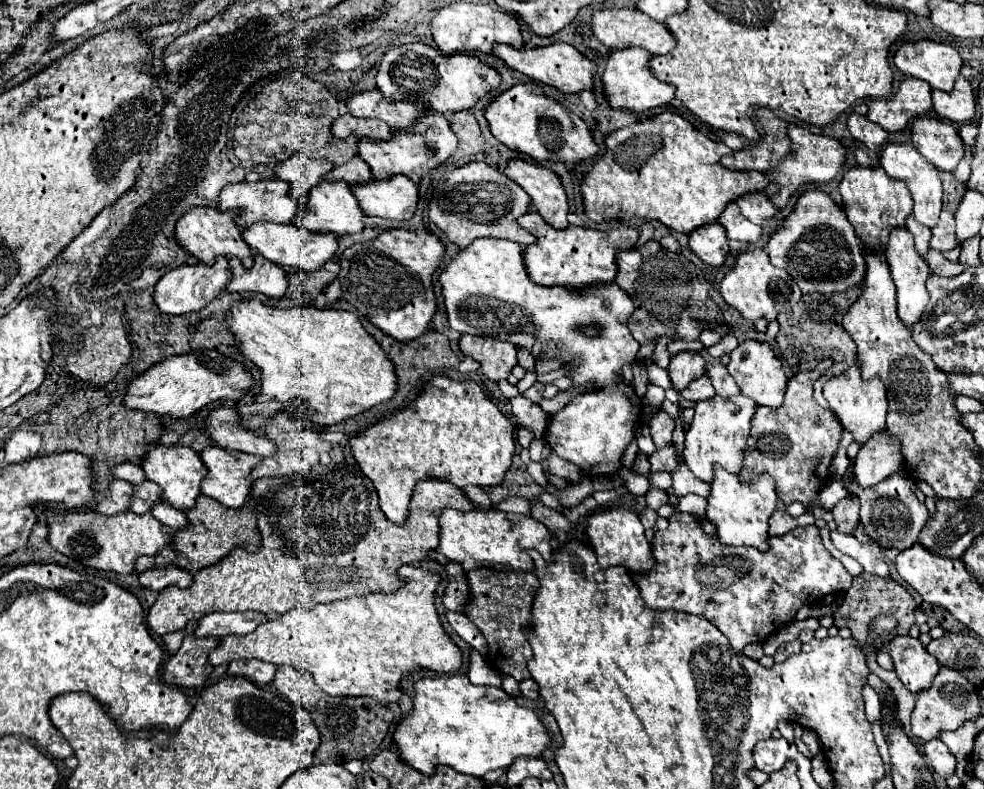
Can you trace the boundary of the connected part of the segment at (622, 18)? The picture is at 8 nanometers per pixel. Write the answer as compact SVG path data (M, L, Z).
M593 9L591 29L593 35L613 51L627 47L643 47L651 55L661 55L661 53L669 53L675 47L675 39L671 37L669 29L663 23L643 15L639 9Z

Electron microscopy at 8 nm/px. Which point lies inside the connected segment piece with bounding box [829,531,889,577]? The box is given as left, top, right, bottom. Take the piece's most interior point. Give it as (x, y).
(867, 553)

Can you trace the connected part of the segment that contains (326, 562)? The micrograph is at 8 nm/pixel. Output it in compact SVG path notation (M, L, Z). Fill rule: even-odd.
M343 449L335 461L319 463L307 479L295 479L295 475L289 477L267 477L257 479L251 485L249 499L255 503L255 515L257 515L257 527L261 531L263 543L259 551L247 553L245 549L231 551L225 559L221 559L215 565L203 567L193 575L193 583L187 589L179 587L167 587L159 591L157 601L149 609L147 623L149 627L159 633L173 633L185 627L189 619L201 619L207 613L213 611L257 611L265 615L281 615L293 609L297 603L303 607L315 607L317 603L331 603L333 599L341 599L341 591L337 591L343 583L343 593L347 595L367 595L371 591L381 593L393 593L401 587L401 579L397 577L397 569L407 563L419 563L427 559L427 553L433 551L439 545L439 511L452 508L459 511L471 511L476 508L459 487L447 483L447 481L435 481L425 479L415 485L415 491L411 495L411 515L407 515L407 523L395 525L391 523L383 511L379 509L377 491L359 469L353 455ZM353 567L375 567L375 581L373 583L361 583L351 573Z

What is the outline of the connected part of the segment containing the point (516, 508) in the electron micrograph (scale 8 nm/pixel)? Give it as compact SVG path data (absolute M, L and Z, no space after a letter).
M505 497L501 503L495 505L501 511L511 511L511 513L521 513L521 515L529 515L531 507L529 501L523 497Z

